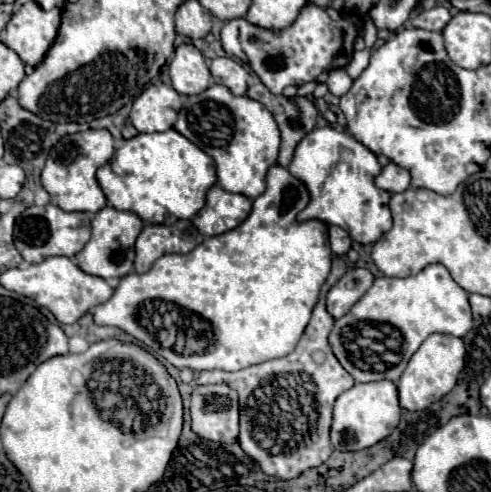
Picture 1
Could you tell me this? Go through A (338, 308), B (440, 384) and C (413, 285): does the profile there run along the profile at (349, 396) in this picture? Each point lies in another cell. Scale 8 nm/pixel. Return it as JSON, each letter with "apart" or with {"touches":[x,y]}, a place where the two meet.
{"A":"apart","B":{"touches":[398,397]},"C":{"touches":[368,382]}}

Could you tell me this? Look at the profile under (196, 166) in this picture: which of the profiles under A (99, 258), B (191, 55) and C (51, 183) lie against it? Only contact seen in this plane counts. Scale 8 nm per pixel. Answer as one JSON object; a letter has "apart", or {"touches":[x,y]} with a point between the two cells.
{"A":{"touches":[127,210]},"B":"apart","C":{"touches":[97,179]}}

